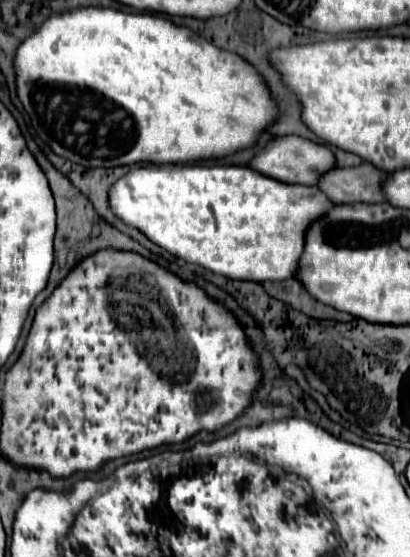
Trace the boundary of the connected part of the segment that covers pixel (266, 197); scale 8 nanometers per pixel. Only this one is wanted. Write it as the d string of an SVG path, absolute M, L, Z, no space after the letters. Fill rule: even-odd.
M162 165L134 169L118 179L110 189L110 205L128 225L140 229L150 241L158 243L176 257L198 263L214 273L242 281L286 281L300 271L306 231L318 217L334 209L330 197L318 187L286 185L250 167L222 165Z

